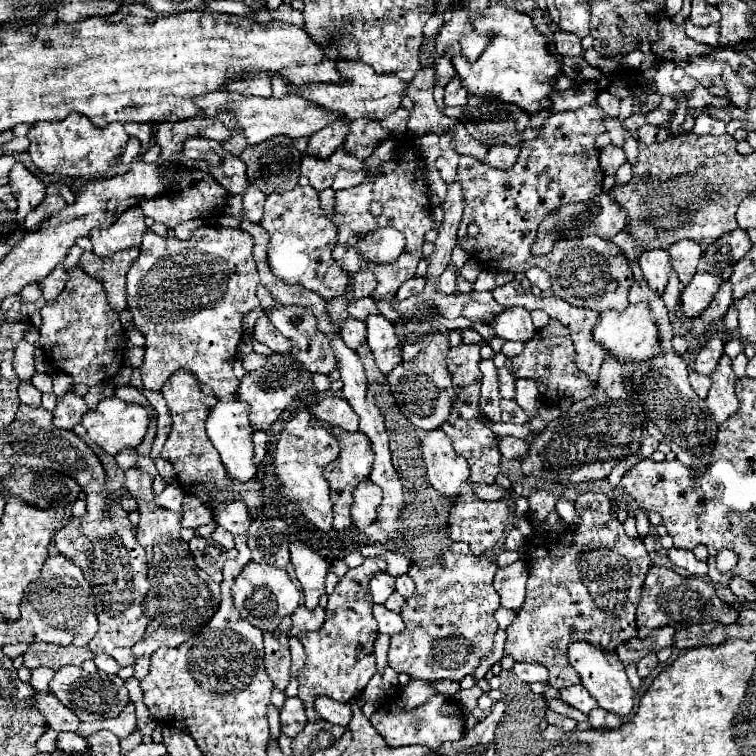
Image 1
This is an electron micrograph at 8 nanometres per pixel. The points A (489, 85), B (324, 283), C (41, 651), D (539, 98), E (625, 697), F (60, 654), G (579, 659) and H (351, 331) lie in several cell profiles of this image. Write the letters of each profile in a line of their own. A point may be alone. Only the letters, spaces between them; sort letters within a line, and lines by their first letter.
A D
B
C F
E G
H

